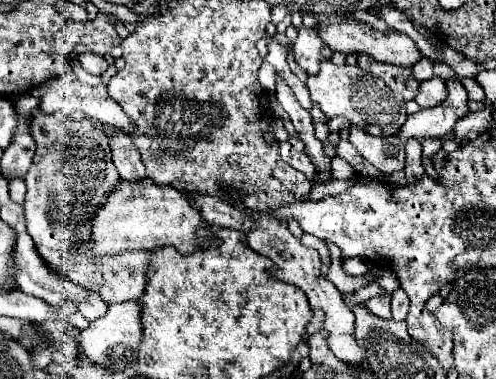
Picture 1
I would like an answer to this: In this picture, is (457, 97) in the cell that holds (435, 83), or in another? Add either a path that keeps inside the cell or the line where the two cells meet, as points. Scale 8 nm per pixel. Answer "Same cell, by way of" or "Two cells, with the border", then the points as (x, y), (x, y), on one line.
Two cells, with the border (422, 109), (432, 108), (433, 106), (438, 106), (438, 103), (444, 102), (444, 99), (446, 98), (446, 81)

